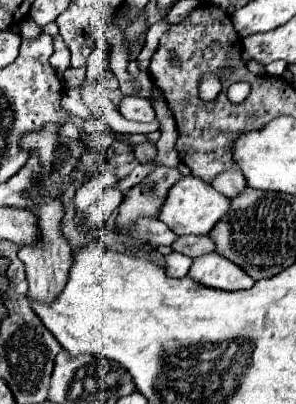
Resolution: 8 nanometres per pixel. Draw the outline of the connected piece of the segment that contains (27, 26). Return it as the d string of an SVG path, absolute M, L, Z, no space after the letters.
M26 20L26 22L22 22L20 26L22 26L22 32L20 32L20 36L22 36L22 38L34 40L34 38L38 38L38 36L42 34L40 26L38 26L34 20Z

